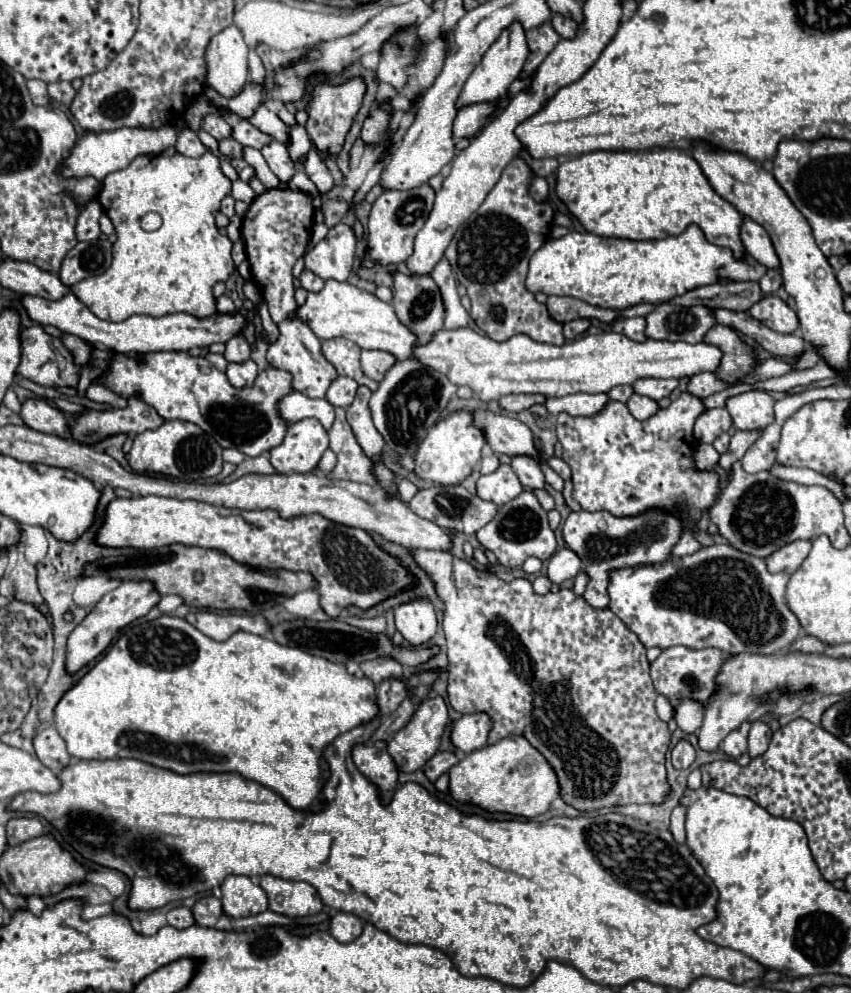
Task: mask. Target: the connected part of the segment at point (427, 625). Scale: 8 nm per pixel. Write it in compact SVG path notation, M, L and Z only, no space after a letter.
M419 598L395 608L397 630L413 646L429 642L437 632L437 618L431 600Z

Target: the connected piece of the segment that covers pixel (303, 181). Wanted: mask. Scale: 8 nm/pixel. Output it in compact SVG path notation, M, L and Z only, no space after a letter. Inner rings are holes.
M297 172L297 174L293 176L293 180L289 182L289 188L291 188L291 190L303 190L303 192L319 194L317 186L315 186L315 184L309 180L309 176L307 176L307 174L303 174L303 172Z

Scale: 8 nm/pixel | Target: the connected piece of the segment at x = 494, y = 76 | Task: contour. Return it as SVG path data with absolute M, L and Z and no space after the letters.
M513 22L511 26L507 26L501 32L501 36L495 40L495 44L485 52L479 66L467 78L467 82L461 90L461 96L457 100L457 108L467 106L467 104L475 104L475 102L495 102L495 100L499 100L507 92L509 84L523 70L523 64L525 64L527 56L529 56L529 46L527 46L525 30L523 30L521 22Z

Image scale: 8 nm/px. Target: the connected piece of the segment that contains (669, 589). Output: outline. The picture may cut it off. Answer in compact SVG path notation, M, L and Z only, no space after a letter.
M713 544L701 546L697 554L671 558L661 564L641 564L633 568L611 570L607 592L609 610L613 610L625 622L625 626L639 636L639 640L647 648L671 648L681 644L693 650L719 648L729 654L773 654L785 650L801 634L801 624L785 602L787 582L787 574L767 572L763 558L741 554L739 550L733 550L733 546L729 544Z

